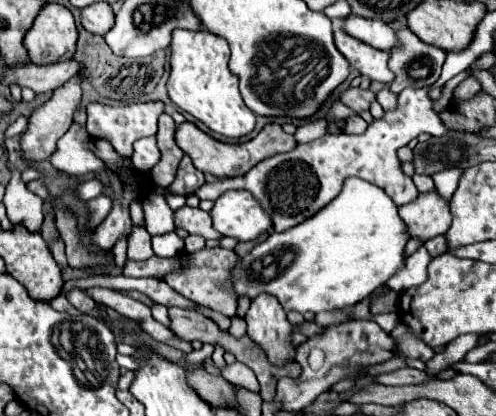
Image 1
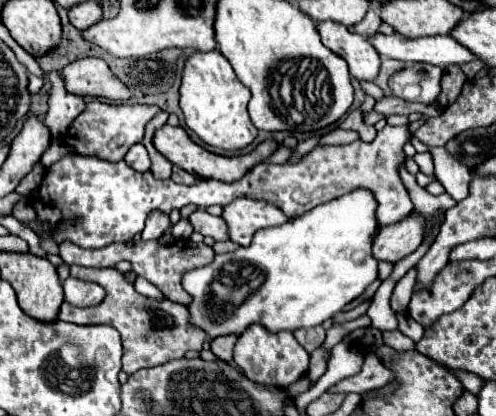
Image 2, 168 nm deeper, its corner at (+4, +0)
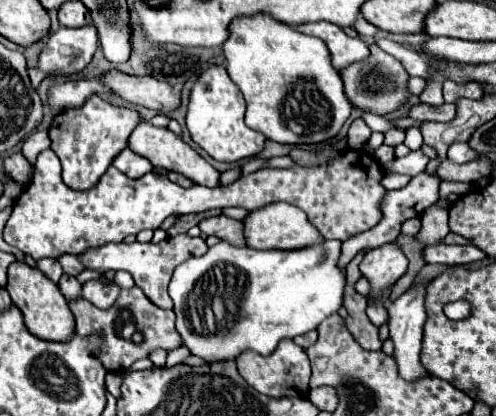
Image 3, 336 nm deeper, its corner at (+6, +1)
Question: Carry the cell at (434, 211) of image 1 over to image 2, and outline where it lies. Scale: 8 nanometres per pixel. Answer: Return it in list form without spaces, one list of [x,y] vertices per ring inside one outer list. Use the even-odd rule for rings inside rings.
[[[412,211],[410,215],[392,225],[378,227],[372,255],[378,261],[392,261],[392,263],[400,261],[402,257],[418,249],[418,245],[424,239],[424,225],[426,217],[418,211]]]

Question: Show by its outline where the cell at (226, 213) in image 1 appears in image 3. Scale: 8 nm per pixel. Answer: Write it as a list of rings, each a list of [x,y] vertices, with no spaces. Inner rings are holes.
[[[286,202],[268,204],[260,210],[250,212],[250,216],[244,220],[244,234],[250,248],[264,248],[264,250],[300,250],[306,246],[322,244],[324,240],[324,236],[308,222],[306,214]]]

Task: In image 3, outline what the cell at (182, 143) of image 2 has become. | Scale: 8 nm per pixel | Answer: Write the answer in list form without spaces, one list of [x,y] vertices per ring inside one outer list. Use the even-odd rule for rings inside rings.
[[[140,122],[128,138],[128,148],[132,152],[136,152],[138,156],[148,158],[152,162],[152,166],[156,166],[156,168],[164,168],[168,172],[184,174],[186,178],[194,180],[194,184],[200,184],[200,186],[208,186],[208,188],[218,186],[218,176],[220,174],[196,150],[192,150],[180,136],[176,136],[168,128],[158,128],[150,122]]]

